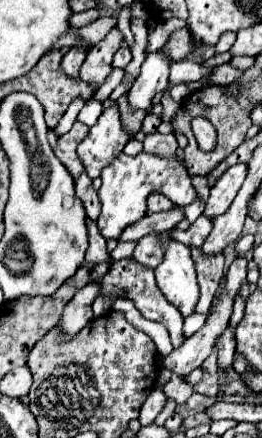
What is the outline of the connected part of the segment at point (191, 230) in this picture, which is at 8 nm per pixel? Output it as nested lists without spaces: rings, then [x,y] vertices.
[[[205,214],[203,216],[199,216],[185,232],[181,232],[181,230],[171,230],[171,236],[175,236],[179,242],[185,242],[187,246],[201,246],[203,242],[205,242],[205,238],[207,238],[207,234],[211,232],[211,218],[207,218]]]

